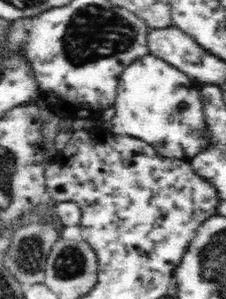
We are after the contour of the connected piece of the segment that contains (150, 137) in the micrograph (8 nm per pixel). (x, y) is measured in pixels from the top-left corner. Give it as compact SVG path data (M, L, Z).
M145 53L123 68L117 84L114 117L103 122L114 134L137 137L166 157L189 160L210 144L203 104L195 80L153 53Z

